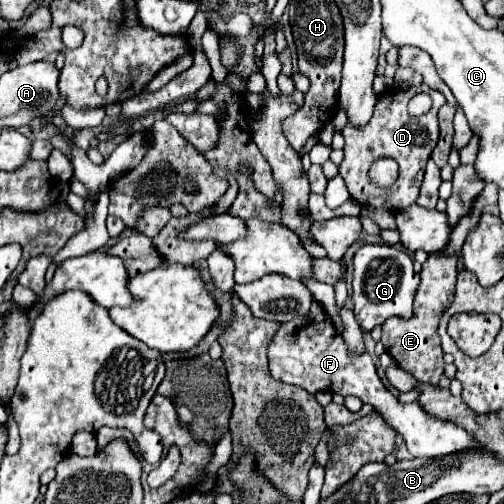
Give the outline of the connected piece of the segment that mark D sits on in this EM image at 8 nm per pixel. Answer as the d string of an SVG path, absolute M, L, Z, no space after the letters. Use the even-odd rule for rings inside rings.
M425 84L411 86L407 92L395 90L389 94L379 96L375 106L375 116L367 126L363 126L359 132L355 128L347 128L343 137L343 162L339 166L339 176L345 180L351 196L357 202L367 202L373 208L407 208L411 206L419 196L419 184L423 182L423 164L427 164L431 150L437 144L439 138L439 124L437 124L437 110L445 104L445 96ZM411 90L427 92L433 98L433 108L423 114L421 118L413 118L407 114L407 98L411 98ZM375 156L391 156L399 164L399 176L393 186L381 188L375 186L369 178L369 168L375 162Z

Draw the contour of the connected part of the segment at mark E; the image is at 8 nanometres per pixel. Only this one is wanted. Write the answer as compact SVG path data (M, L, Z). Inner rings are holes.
M433 254L427 258L421 270L421 284L415 296L415 308L411 320L387 320L383 324L383 346L391 354L391 358L407 372L411 372L417 380L437 384L439 376L445 370L443 362L443 350L437 336L437 326L441 320L441 314L449 308L455 292L457 282L457 254Z

